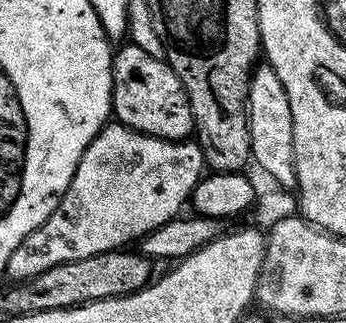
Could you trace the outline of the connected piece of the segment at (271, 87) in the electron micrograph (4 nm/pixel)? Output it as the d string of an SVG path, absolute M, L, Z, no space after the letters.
M260 65L252 72L248 90L248 124L252 159L260 163L279 185L289 189L295 188L294 125L290 117L290 101L286 101L286 89L282 89L278 73L274 73L270 66Z

